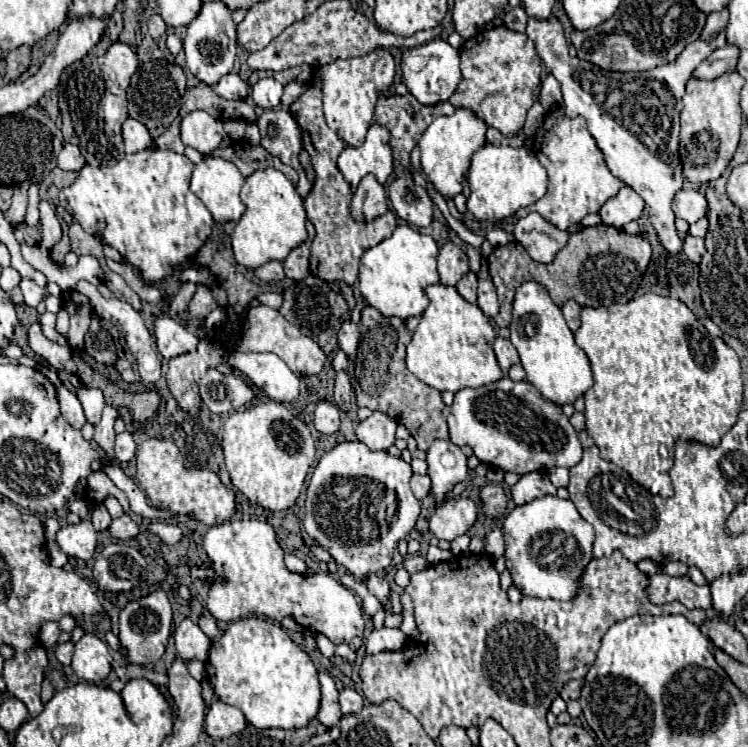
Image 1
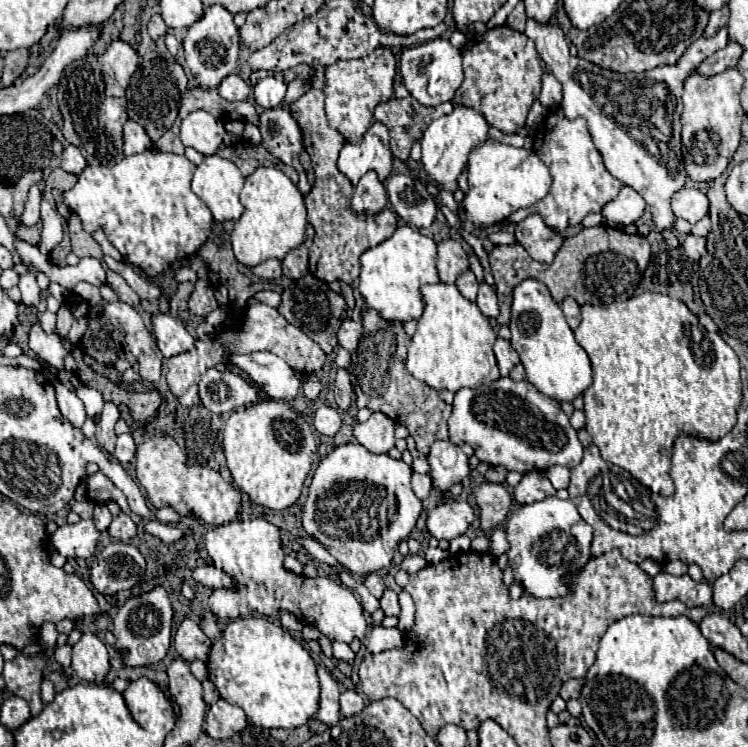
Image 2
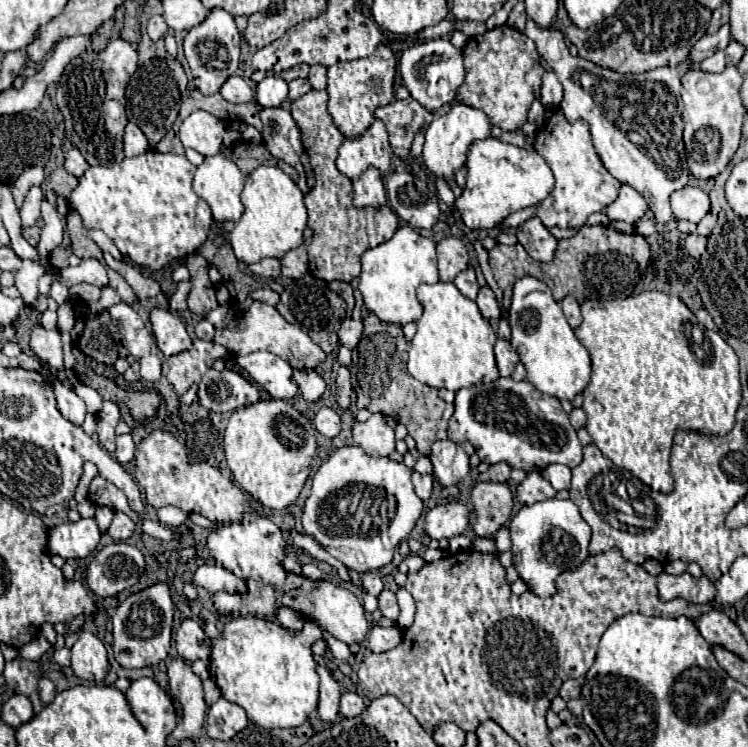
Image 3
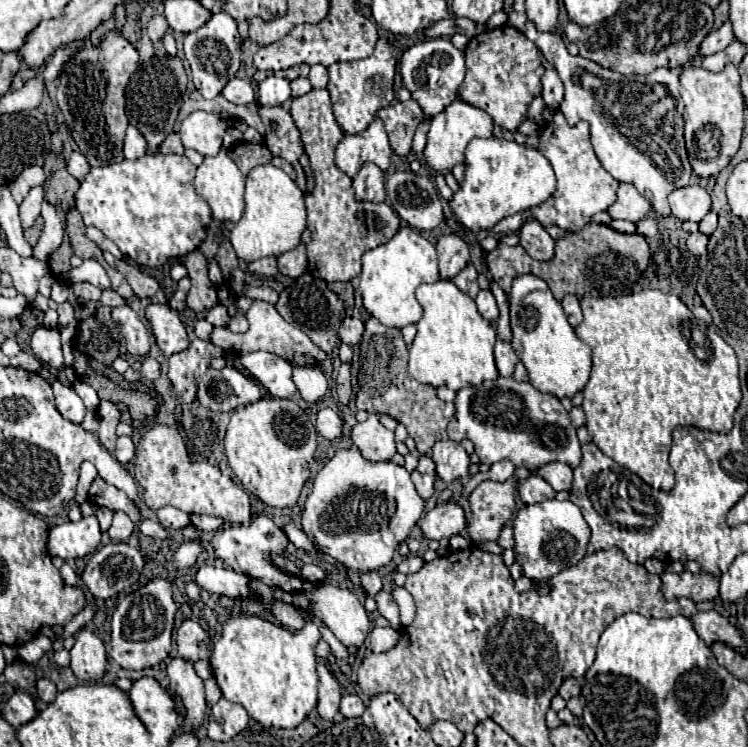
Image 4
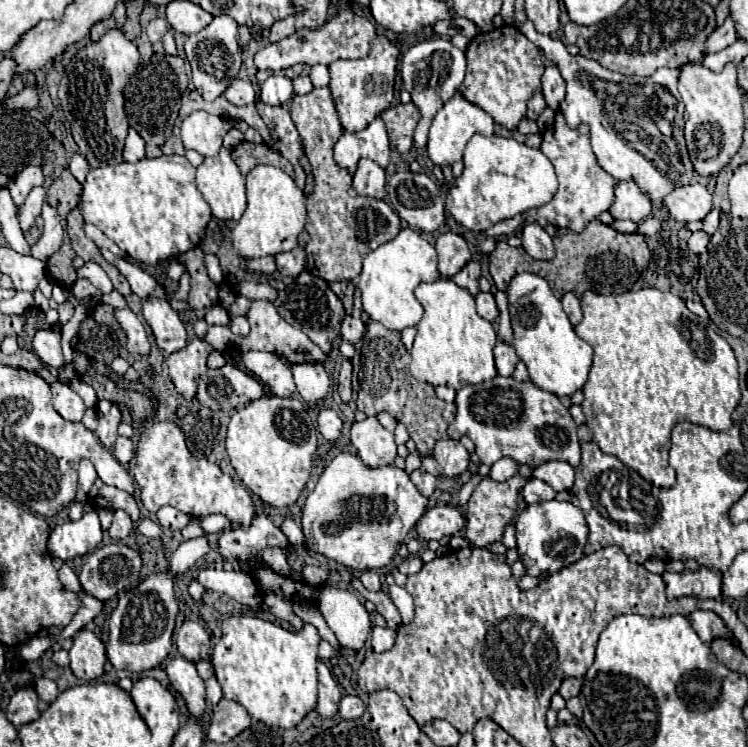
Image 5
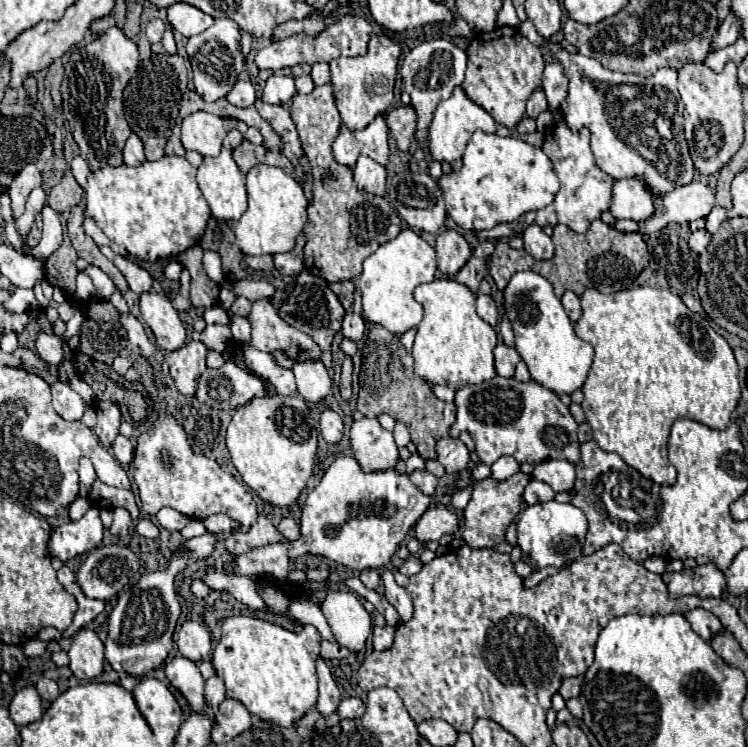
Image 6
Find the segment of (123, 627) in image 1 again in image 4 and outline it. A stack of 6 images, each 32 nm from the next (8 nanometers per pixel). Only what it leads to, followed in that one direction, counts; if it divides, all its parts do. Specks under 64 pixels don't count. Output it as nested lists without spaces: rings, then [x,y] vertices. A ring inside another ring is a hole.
[[[154,578],[140,590],[124,596],[112,616],[110,656],[126,670],[144,670],[160,664],[170,652],[170,636],[174,626],[176,604],[172,600],[172,584],[166,578]]]

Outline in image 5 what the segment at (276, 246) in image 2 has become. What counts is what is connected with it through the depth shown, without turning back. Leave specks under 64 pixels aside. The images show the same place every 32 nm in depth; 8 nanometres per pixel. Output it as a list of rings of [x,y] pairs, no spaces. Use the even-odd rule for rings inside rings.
[[[256,166],[246,176],[246,212],[232,230],[232,244],[246,260],[276,256],[296,248],[306,224],[306,196],[296,182],[276,166]]]

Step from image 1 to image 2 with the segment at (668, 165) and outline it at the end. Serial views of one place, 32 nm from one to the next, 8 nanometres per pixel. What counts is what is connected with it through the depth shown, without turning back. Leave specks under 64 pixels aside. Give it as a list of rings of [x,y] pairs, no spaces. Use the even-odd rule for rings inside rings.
[[[530,18],[526,22],[524,34],[538,44],[536,50],[540,58],[562,84],[562,108],[566,118],[586,118],[588,130],[604,158],[608,172],[622,184],[634,188],[646,200],[652,214],[652,222],[662,234],[664,242],[668,244],[668,248],[678,248],[680,242],[672,230],[674,214],[670,210],[670,200],[674,192],[678,192],[686,182],[680,144],[684,80],[696,70],[702,60],[706,60],[710,54],[728,44],[728,30],[722,28],[712,38],[696,40],[688,46],[688,52],[684,52],[684,56],[676,64],[658,66],[640,74],[618,74],[612,70],[604,70],[588,60],[572,58],[564,32],[558,22],[554,22],[554,18],[546,24],[540,24]]]

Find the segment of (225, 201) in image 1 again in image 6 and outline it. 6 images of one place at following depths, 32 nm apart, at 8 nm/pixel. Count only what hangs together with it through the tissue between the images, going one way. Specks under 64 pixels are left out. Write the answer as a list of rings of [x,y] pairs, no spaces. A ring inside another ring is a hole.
[[[226,148],[214,158],[204,158],[196,180],[214,218],[238,220],[246,212],[244,174]]]

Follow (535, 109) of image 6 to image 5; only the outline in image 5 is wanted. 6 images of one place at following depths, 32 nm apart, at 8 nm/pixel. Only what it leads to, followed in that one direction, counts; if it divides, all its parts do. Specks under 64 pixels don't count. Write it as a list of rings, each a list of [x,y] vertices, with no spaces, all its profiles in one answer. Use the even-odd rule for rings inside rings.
[[[536,94],[530,102],[528,102],[528,118],[530,120],[538,120],[538,116],[542,114],[542,110],[546,108],[546,102],[544,102],[544,96],[542,94]]]

